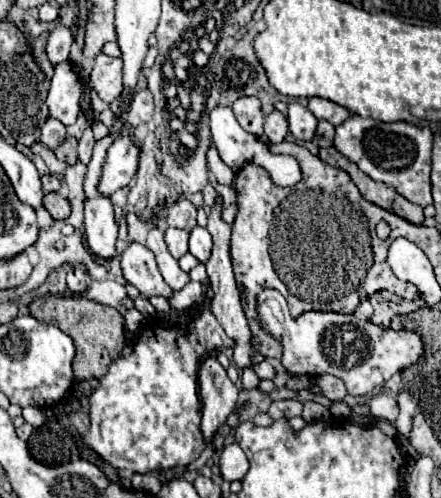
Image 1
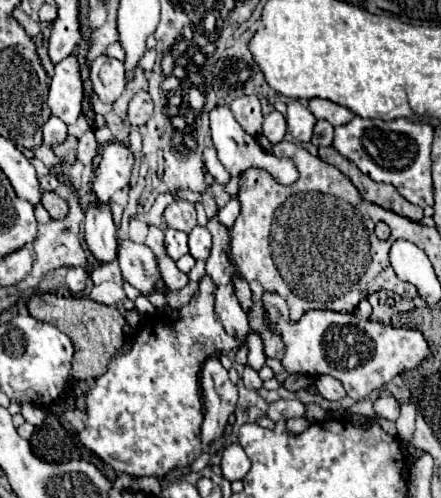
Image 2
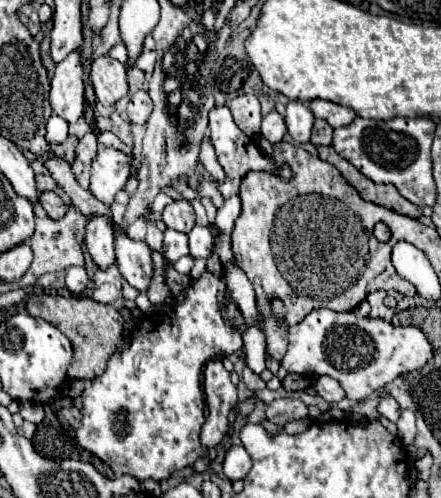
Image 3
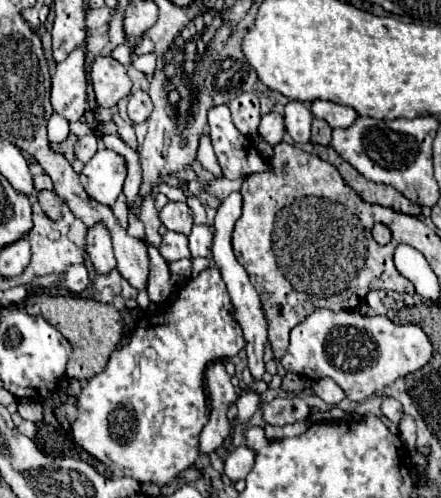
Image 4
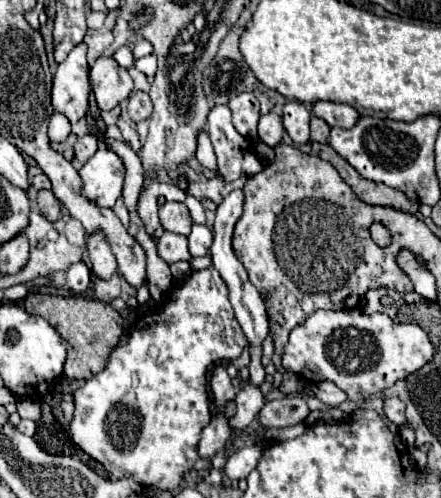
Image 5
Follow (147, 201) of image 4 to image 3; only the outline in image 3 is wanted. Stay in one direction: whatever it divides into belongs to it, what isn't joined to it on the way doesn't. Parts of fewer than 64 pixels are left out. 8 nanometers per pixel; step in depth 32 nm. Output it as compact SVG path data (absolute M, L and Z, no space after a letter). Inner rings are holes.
M148 222L148 236L146 236L146 244L148 244L154 252L162 254L162 240L164 240L164 234L156 228L156 224L154 224L154 222Z

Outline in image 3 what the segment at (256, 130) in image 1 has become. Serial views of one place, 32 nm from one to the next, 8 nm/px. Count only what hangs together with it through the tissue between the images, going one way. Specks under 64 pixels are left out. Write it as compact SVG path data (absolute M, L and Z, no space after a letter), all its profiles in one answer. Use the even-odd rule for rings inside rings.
M244 94L234 98L228 104L234 122L240 126L240 130L252 138L260 136L260 122L262 122L262 114L260 114L260 102L254 94Z

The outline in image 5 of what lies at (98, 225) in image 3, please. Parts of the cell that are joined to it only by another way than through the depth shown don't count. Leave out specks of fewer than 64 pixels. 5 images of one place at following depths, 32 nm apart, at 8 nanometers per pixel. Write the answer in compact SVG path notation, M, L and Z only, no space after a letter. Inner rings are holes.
M98 230L98 232L90 234L86 240L86 250L88 250L88 258L92 262L94 274L98 278L108 280L116 272L116 258L110 250L110 244L108 244L104 232Z

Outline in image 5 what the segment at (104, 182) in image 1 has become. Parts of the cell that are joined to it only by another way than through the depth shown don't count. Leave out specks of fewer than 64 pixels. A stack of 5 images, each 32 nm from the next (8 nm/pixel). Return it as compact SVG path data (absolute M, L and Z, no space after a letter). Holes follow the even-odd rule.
M98 148L98 152L80 170L80 176L84 180L82 194L94 200L98 206L112 208L122 194L124 172L124 162L116 152Z

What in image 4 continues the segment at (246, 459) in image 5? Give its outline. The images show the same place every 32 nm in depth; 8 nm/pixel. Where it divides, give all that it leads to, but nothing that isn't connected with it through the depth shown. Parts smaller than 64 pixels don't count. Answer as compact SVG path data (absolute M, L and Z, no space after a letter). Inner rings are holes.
M240 446L240 448L234 448L226 460L224 460L224 474L236 482L236 480L244 480L246 474L252 470L254 466L254 454L246 448L246 446Z

